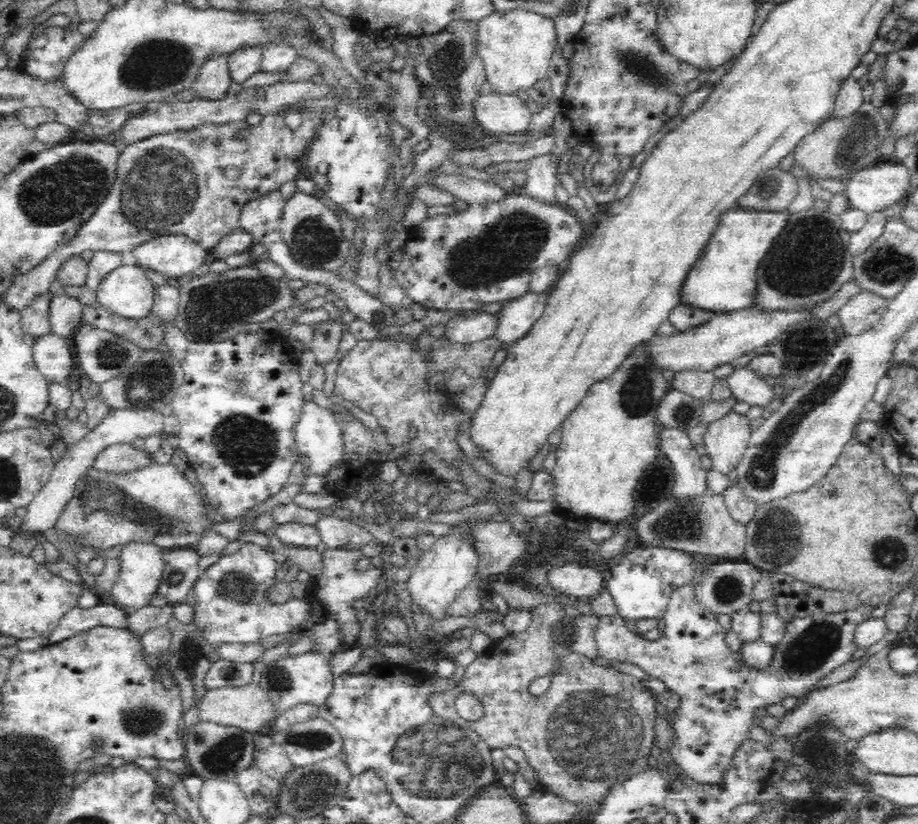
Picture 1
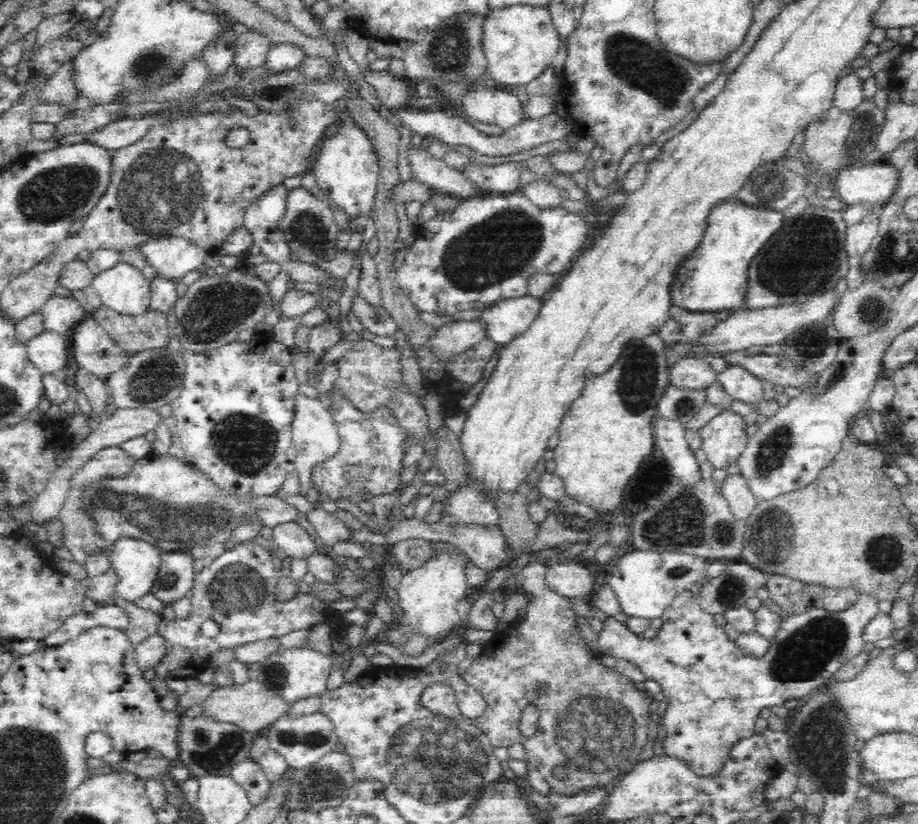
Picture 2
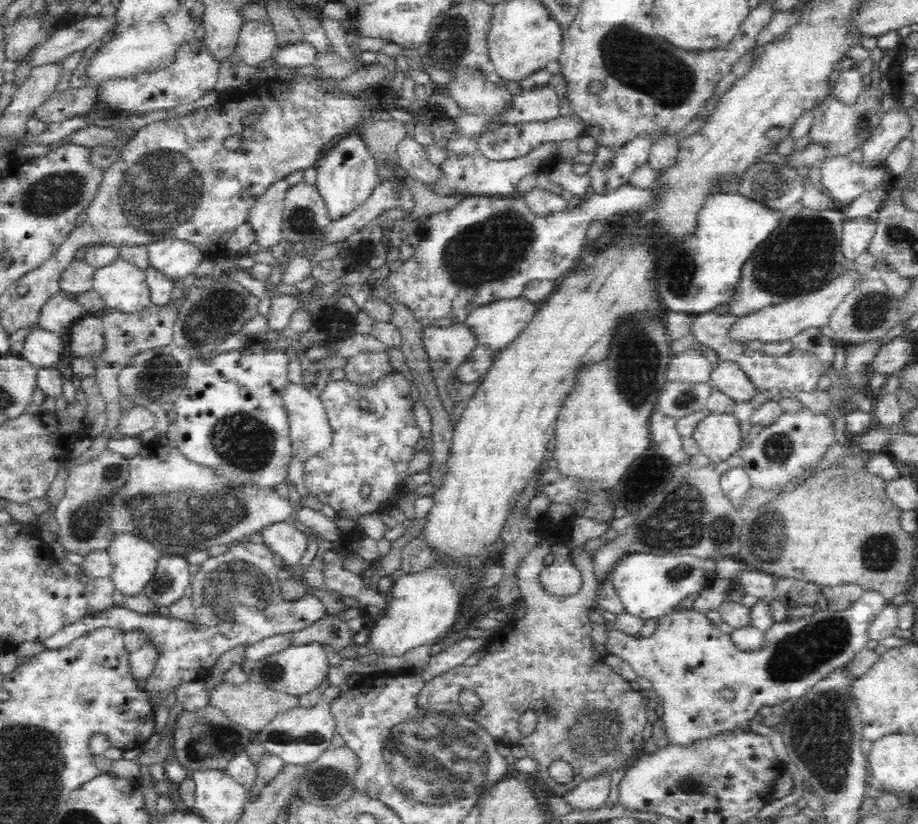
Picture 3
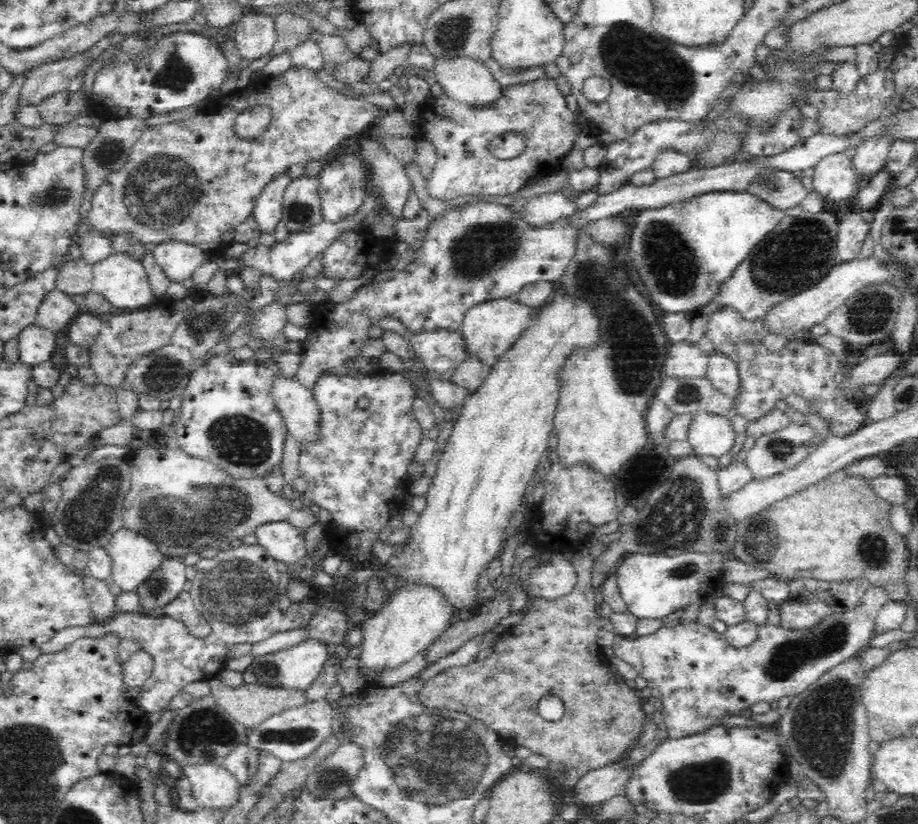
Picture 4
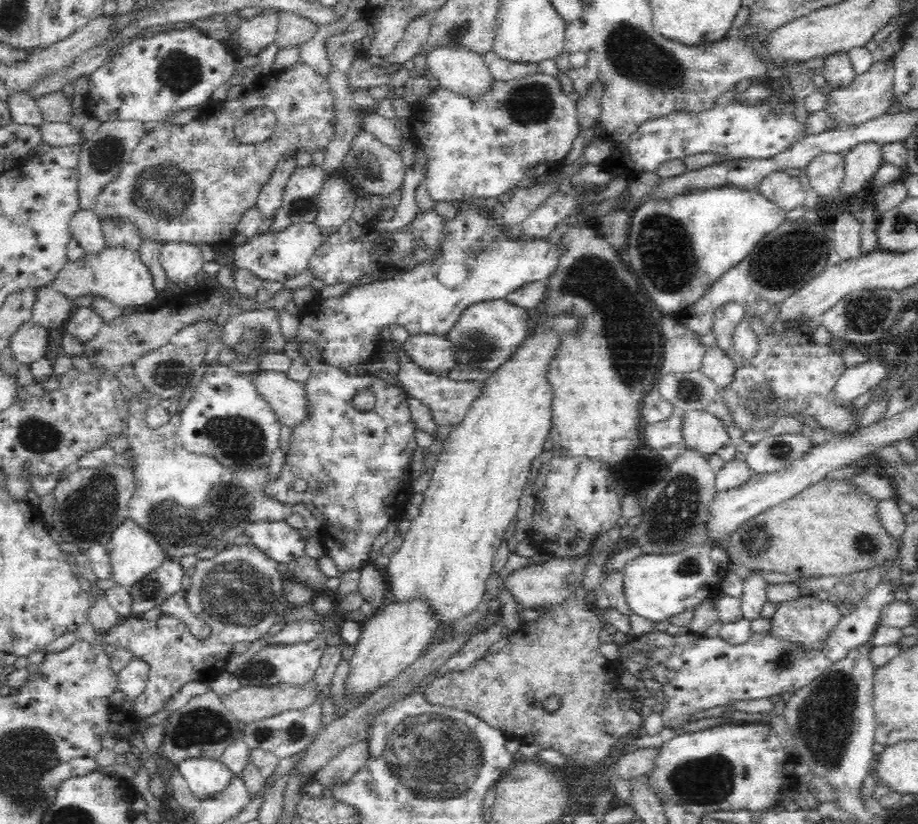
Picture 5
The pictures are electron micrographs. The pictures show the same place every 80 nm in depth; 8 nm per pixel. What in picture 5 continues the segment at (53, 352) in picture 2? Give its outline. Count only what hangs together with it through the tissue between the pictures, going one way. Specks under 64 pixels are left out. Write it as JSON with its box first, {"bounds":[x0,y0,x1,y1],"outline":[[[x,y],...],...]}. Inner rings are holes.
{"bounds":[6,319,48,365],"outline":[[[30,319],[22,322],[10,334],[6,350],[10,352],[10,358],[14,358],[19,364],[28,365],[46,353],[47,336],[48,328]]]}

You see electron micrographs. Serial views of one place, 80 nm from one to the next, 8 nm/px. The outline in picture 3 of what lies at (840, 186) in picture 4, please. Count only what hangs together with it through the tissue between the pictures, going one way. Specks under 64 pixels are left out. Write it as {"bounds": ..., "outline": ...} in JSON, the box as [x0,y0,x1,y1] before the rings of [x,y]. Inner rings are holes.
{"bounds":[816,153,893,202],"outline":[[[832,153],[822,159],[819,164],[820,178],[818,178],[818,184],[816,186],[821,190],[828,198],[833,201],[850,202],[854,200],[858,194],[862,194],[864,190],[869,190],[880,180],[886,180],[890,183],[893,176],[884,167],[880,168],[864,168],[856,161],[853,161],[845,153]]]}

